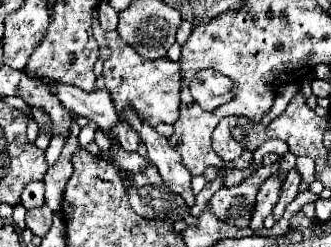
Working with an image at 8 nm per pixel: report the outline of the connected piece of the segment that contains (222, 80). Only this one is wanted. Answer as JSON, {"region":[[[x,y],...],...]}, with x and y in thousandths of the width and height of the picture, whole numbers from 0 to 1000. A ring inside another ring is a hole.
{"region":[[[601,287],[577,328],[577,344],[583,344],[583,401],[625,449],[656,441],[662,425],[710,393],[704,328],[656,287]]]}

